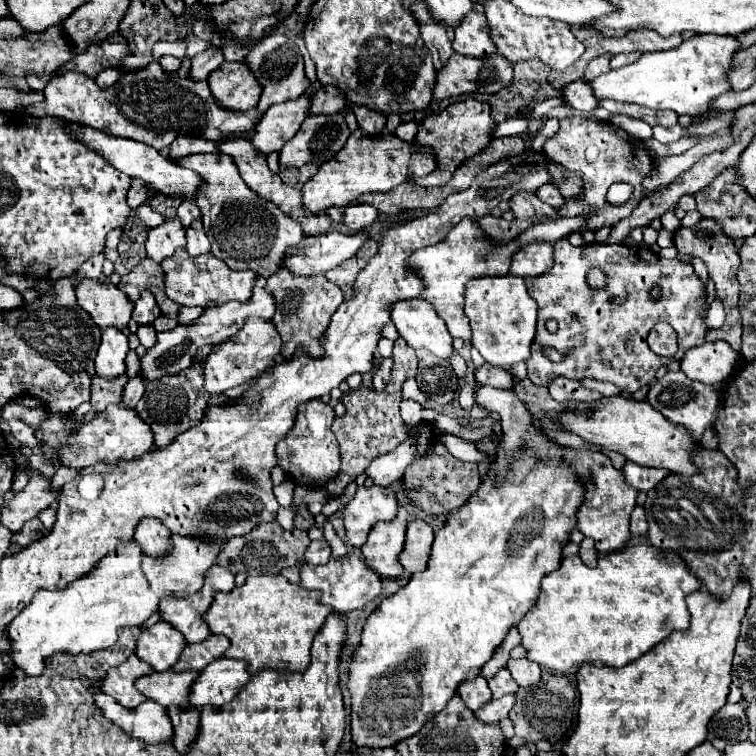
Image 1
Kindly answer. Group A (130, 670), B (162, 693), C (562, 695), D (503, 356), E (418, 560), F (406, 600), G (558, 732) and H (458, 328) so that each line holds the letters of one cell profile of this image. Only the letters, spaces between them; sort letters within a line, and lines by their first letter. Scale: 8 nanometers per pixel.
A
B
C G
D
E
F
H

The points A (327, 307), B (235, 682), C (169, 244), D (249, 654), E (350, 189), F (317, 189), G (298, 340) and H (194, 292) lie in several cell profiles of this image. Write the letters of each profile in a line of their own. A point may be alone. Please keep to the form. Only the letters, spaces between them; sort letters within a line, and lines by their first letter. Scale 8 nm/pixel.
A G
B
C
D
E F
H

